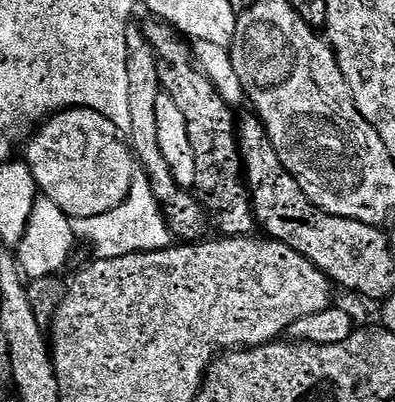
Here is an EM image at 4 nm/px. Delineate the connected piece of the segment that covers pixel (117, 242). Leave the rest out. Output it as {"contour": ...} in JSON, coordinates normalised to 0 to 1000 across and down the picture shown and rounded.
{"contour":[[[349,425],[339,433],[339,453],[304,515],[284,515],[284,525],[263,525],[263,535],[233,535],[223,545],[185,542],[177,552],[190,592],[238,627],[246,647],[304,644],[304,634],[337,629],[392,629],[408,619],[428,619],[435,609],[430,557],[410,532],[395,485],[385,485],[385,455],[370,433]]]}

